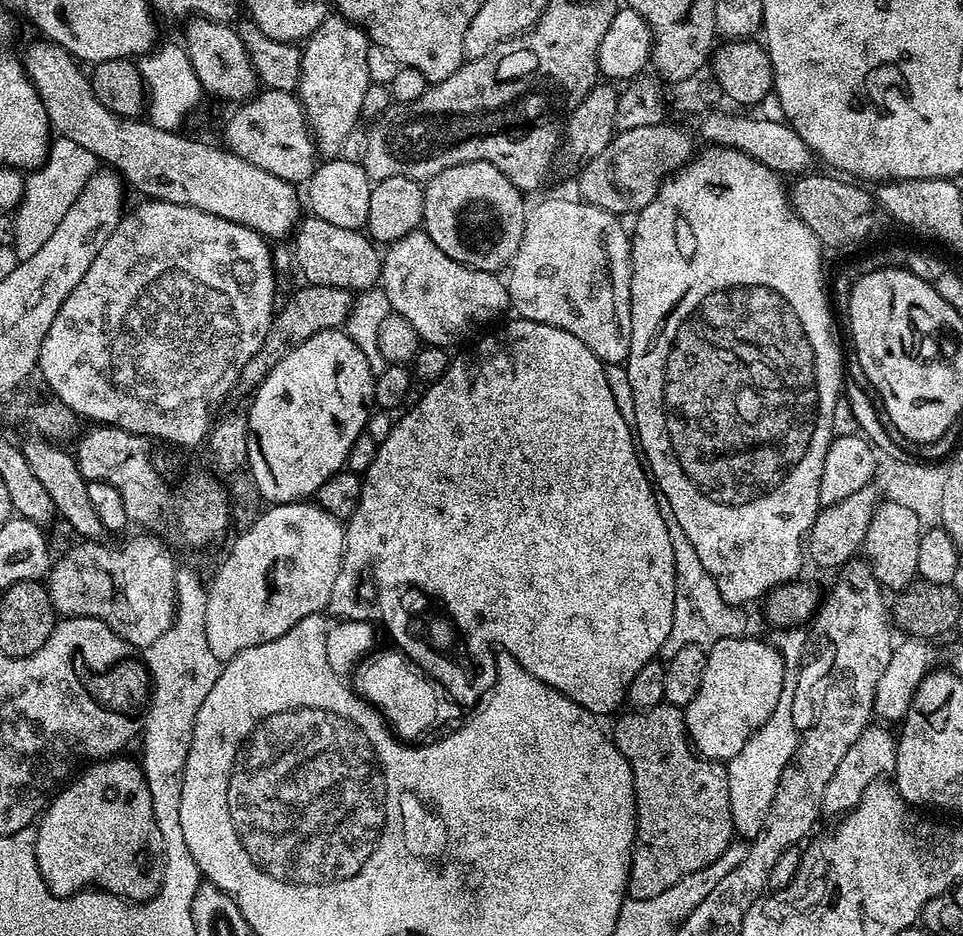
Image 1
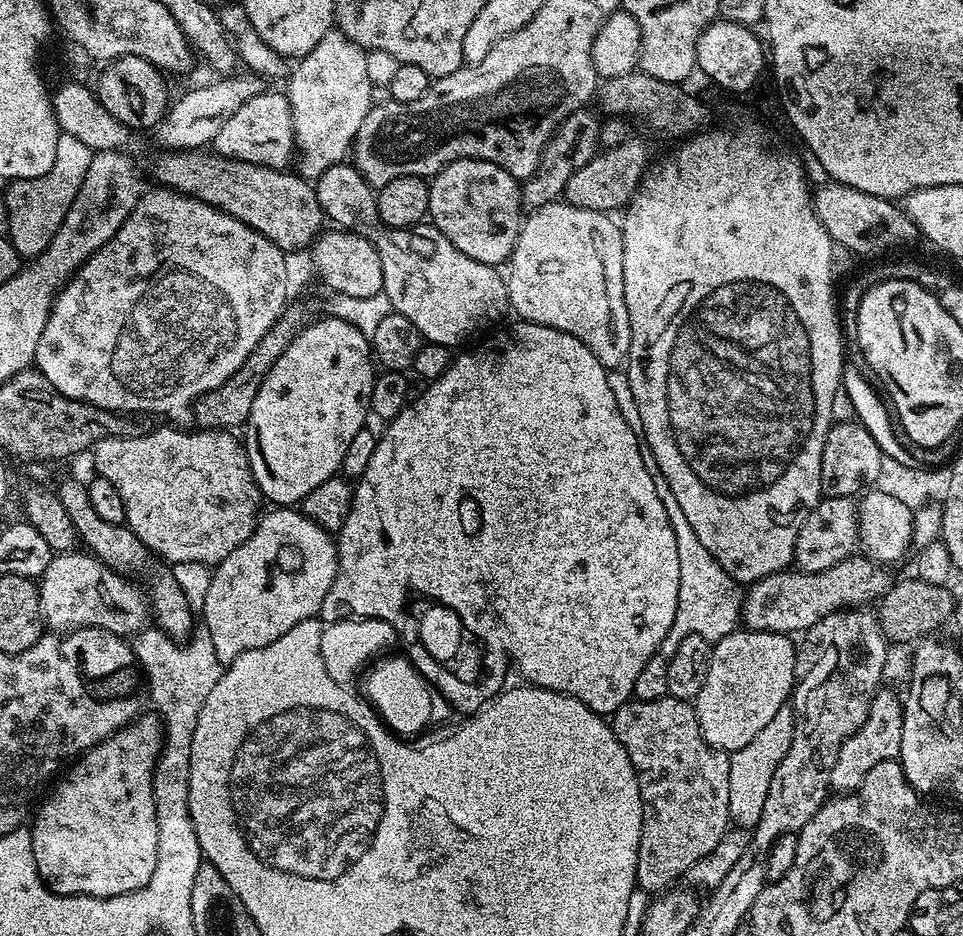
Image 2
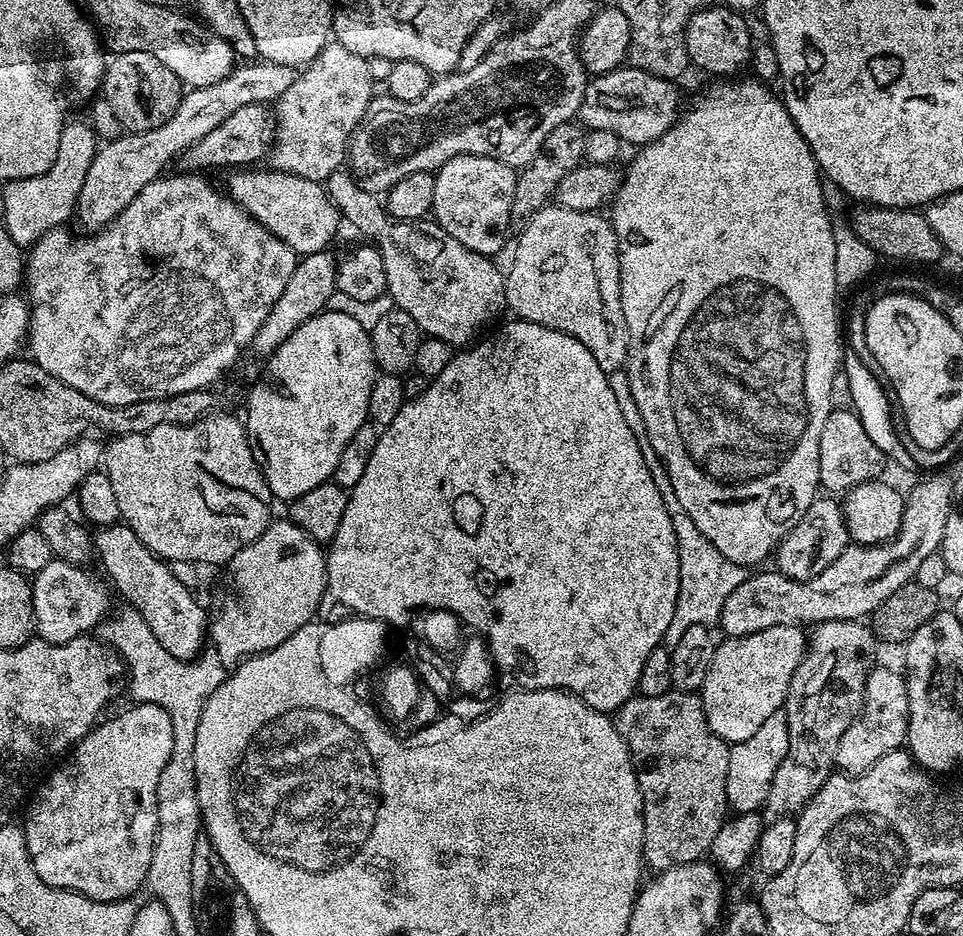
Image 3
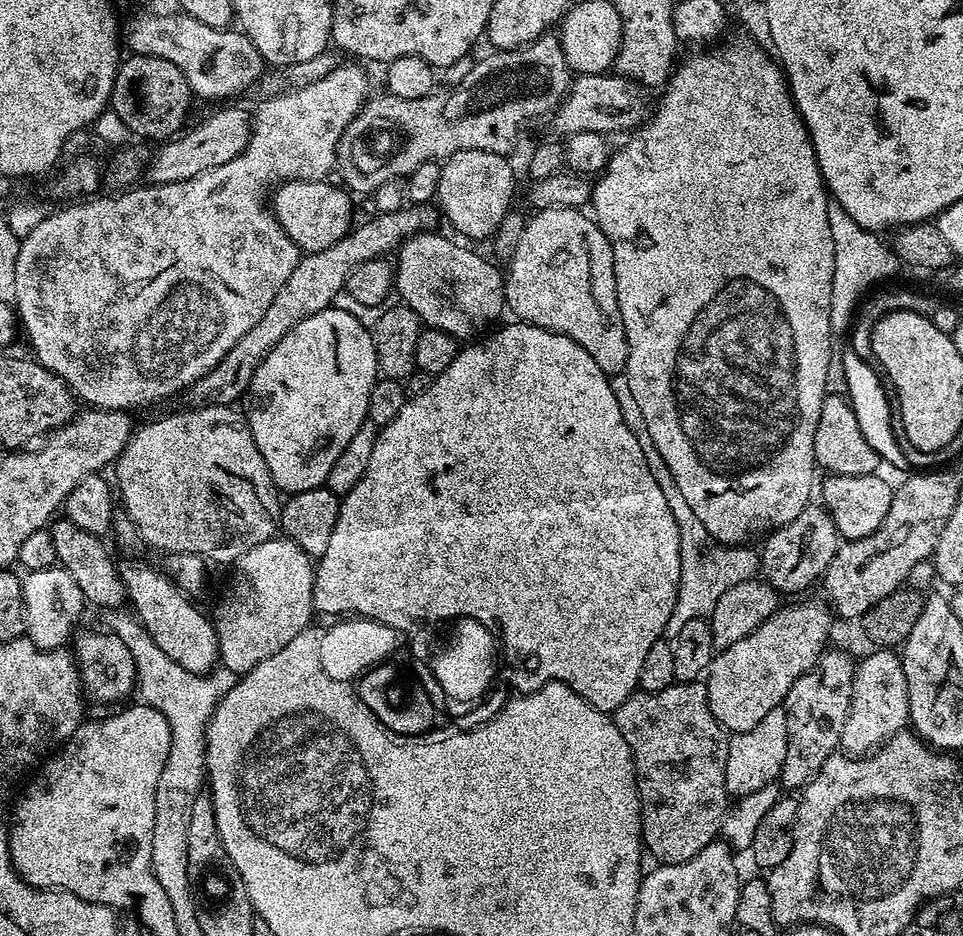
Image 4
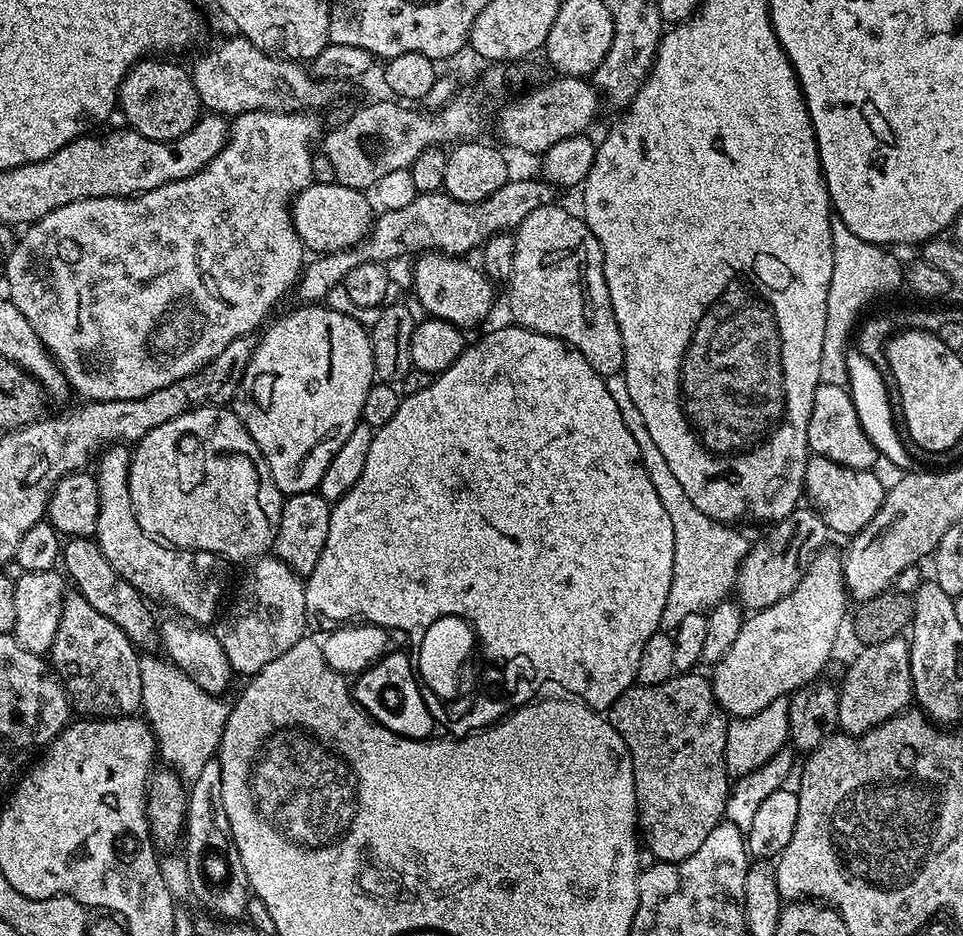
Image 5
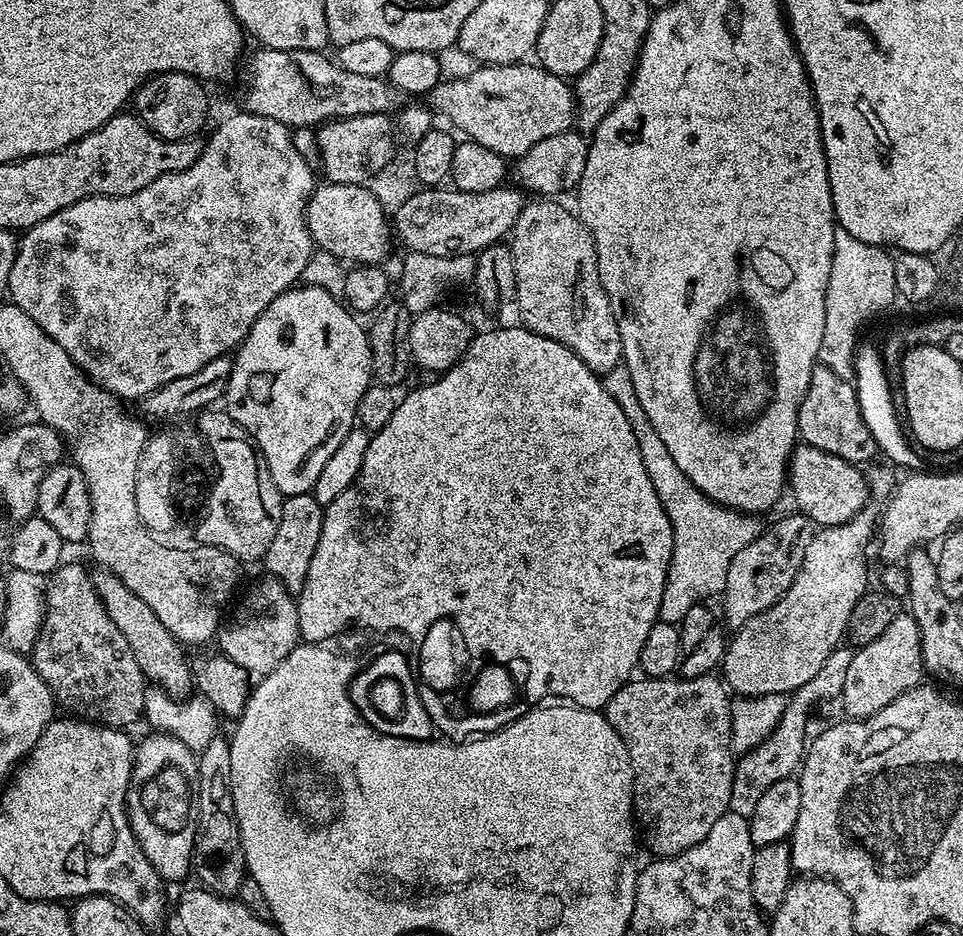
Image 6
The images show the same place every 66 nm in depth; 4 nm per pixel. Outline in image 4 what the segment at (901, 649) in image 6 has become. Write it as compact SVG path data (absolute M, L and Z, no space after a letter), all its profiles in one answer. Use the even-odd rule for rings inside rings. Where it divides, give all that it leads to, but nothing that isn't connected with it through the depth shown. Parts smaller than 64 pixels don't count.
M872 650L864 661L861 659L856 665L846 726L842 726L840 735L840 748L847 755L859 758L879 748L897 732L905 731L908 723L906 674L902 670L900 656L892 650Z

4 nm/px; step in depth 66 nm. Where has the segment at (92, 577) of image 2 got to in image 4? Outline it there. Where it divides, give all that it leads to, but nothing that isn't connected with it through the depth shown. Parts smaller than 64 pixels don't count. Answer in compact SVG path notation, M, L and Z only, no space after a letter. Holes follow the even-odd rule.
M55 567L34 570L23 577L24 590L24 630L26 639L34 646L47 652L63 649L68 639L73 639L72 631L86 609L86 601L78 582L70 578L65 568ZM72 636L72 637L71 637Z

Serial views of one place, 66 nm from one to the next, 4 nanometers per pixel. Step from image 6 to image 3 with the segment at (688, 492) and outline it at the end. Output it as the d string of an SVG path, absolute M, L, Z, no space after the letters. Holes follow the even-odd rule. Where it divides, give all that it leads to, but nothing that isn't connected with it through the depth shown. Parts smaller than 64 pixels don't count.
M621 370L611 373L608 381L610 382L610 390L614 390L614 398L618 398L618 406L622 409L622 418L626 418L626 426L630 426L630 430L634 430L634 438L638 438L638 446L646 458L646 466L666 502L674 526L678 562L680 563L680 589L678 590L674 618L664 635L664 644L671 646L678 642L678 638L682 638L685 630L690 630L690 626L715 625L722 614L722 602L726 602L726 598L737 586L742 586L742 582L750 575L750 572L745 565L730 562L730 558L718 554L714 542L707 540L702 534L702 530L698 530L698 526L694 526L694 522L690 522L690 514L686 514L686 510L682 510L682 506L678 503L678 497L675 496L674 490L670 486L670 478L666 474L664 463L650 446L650 438L646 434L646 422L642 422L642 414L638 414L638 406L634 406L634 394L630 394L627 371Z

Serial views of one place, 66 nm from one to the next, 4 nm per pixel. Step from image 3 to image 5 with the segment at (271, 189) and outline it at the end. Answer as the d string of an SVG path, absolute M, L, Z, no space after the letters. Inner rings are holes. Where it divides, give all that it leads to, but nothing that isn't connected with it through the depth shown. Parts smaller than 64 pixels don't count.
M313 182L298 192L292 201L290 211L296 233L304 243L305 249L312 254L337 252L364 239L372 228L374 219L374 211L372 212L364 196L367 195L361 189L342 186L335 182Z

